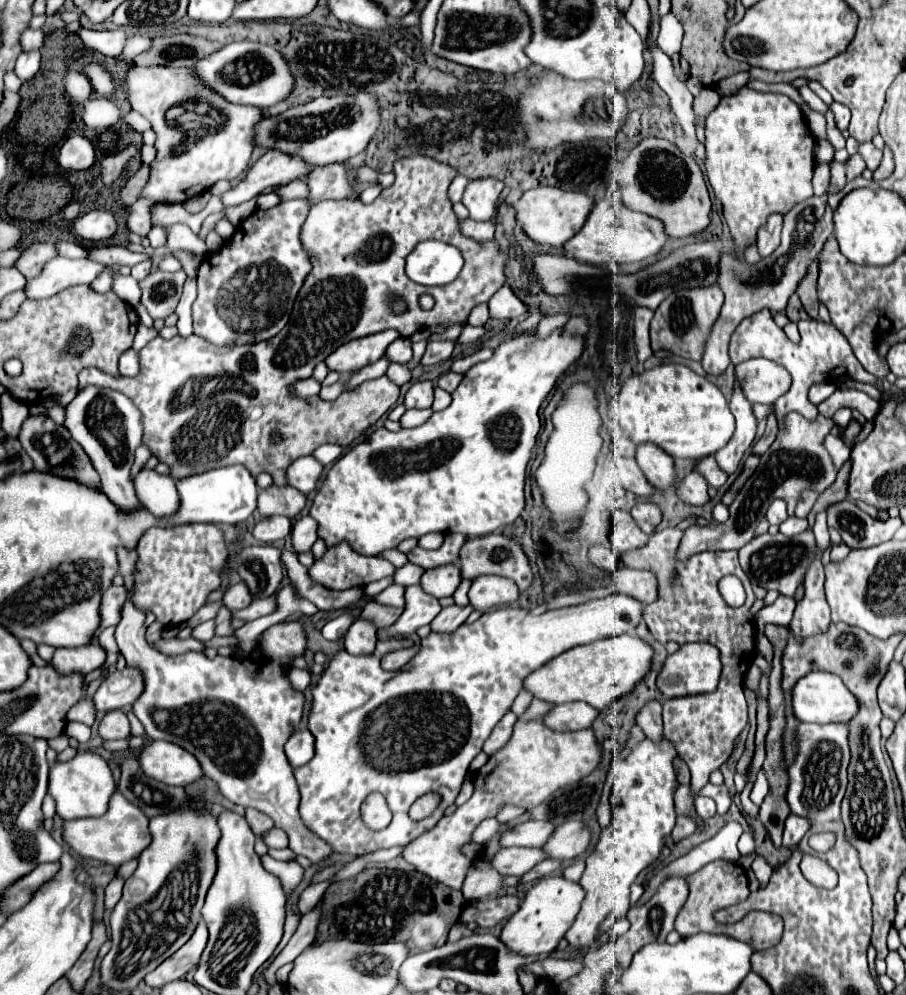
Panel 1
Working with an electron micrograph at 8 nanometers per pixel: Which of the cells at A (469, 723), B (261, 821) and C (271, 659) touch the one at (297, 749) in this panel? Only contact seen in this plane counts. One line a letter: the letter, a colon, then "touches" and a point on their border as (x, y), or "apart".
A: touches (313, 749)
B: apart
C: touches (284, 751)

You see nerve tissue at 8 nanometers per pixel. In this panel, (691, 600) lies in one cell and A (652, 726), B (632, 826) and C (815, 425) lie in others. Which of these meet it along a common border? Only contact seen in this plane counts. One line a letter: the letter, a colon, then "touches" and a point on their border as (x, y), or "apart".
A: touches (662, 718)
B: touches (673, 744)
C: touches (699, 552)

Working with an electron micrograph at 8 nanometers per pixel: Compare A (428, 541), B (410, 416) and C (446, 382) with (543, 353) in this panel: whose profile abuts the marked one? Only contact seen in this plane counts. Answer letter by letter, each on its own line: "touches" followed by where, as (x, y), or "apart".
A: touches (431, 532)
B: touches (418, 425)
C: touches (458, 385)

